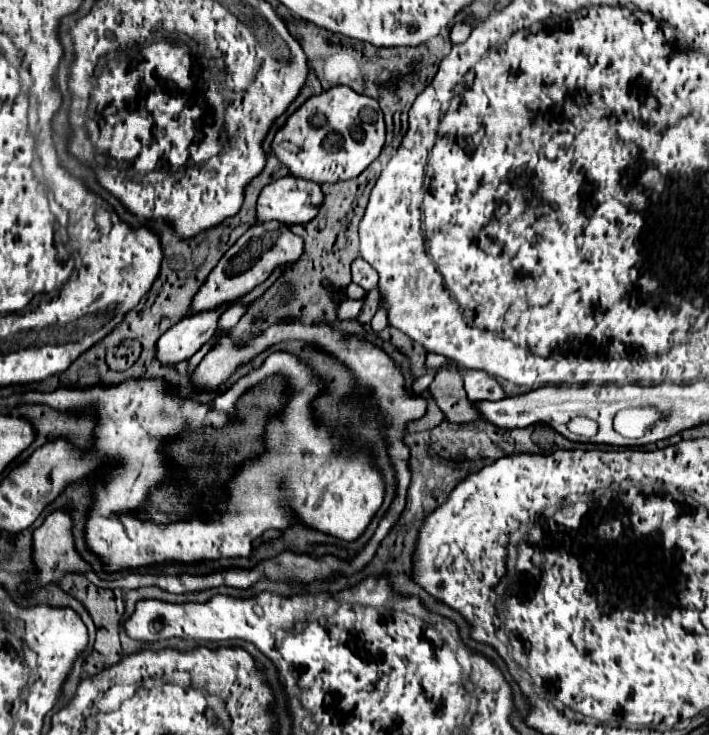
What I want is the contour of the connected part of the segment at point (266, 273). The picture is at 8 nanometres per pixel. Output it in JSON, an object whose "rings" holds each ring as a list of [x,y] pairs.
{"rings":[[[281,222],[255,224],[223,254],[219,264],[209,274],[207,282],[201,286],[201,290],[193,298],[191,312],[213,310],[221,304],[227,304],[227,302],[241,298],[243,294],[251,292],[257,284],[265,282],[275,268],[297,262],[301,258],[303,250],[305,250],[305,244],[301,242],[301,236],[293,234],[289,230],[289,224],[281,224]]]}

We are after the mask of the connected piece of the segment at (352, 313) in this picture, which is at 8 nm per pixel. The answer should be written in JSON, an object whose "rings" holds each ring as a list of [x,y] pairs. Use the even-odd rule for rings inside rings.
{"rings":[[[363,298],[361,300],[349,300],[349,304],[341,304],[339,306],[339,318],[345,320],[345,318],[355,318],[359,314],[359,310],[363,308]]]}

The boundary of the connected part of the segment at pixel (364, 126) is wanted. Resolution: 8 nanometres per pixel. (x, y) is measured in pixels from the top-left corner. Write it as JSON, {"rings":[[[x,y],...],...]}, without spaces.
{"rings":[[[333,86],[323,94],[309,98],[275,134],[271,146],[275,156],[289,166],[293,176],[325,184],[359,176],[377,160],[383,144],[385,122],[379,102],[353,92],[349,86]]]}

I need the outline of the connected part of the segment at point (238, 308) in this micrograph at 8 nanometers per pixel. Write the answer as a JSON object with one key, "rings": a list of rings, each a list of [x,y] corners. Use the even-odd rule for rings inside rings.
{"rings":[[[233,304],[233,308],[229,308],[229,310],[221,316],[219,328],[233,328],[233,326],[241,320],[241,316],[245,314],[245,310],[247,310],[247,306],[243,306],[243,304]]]}

